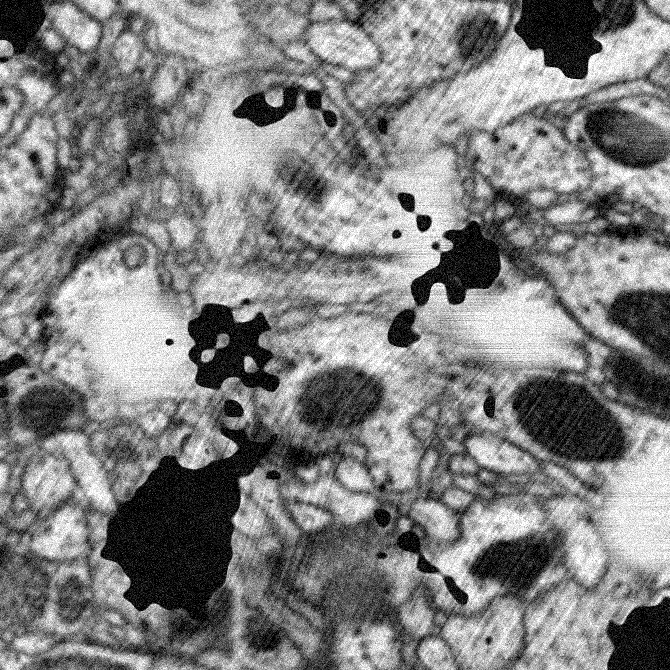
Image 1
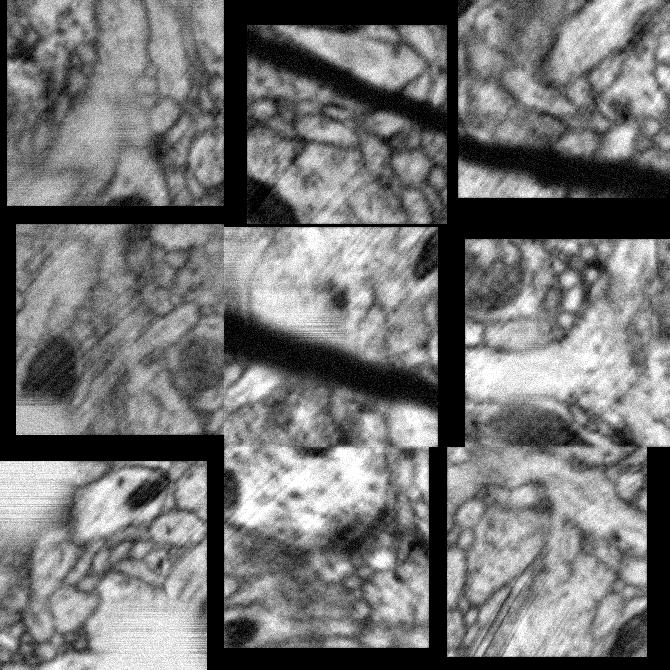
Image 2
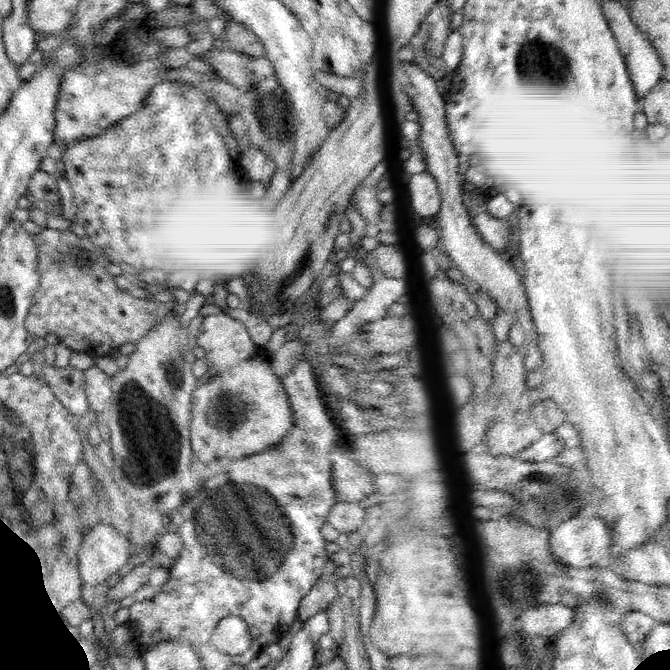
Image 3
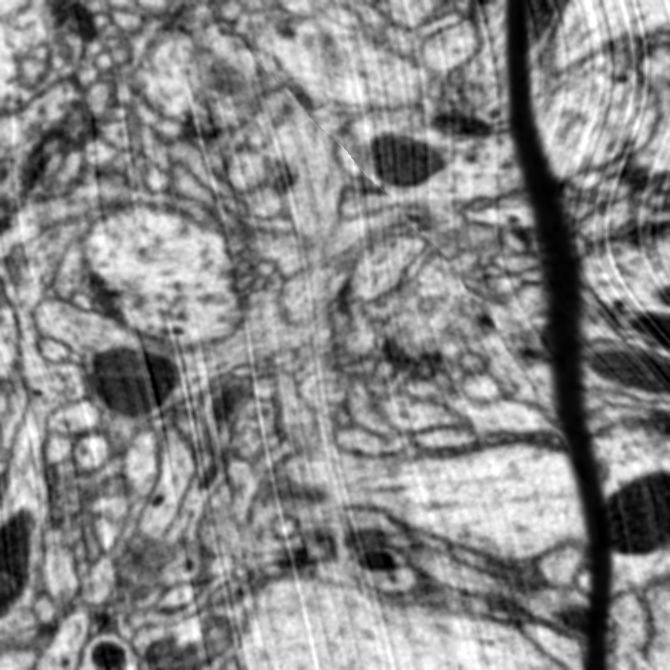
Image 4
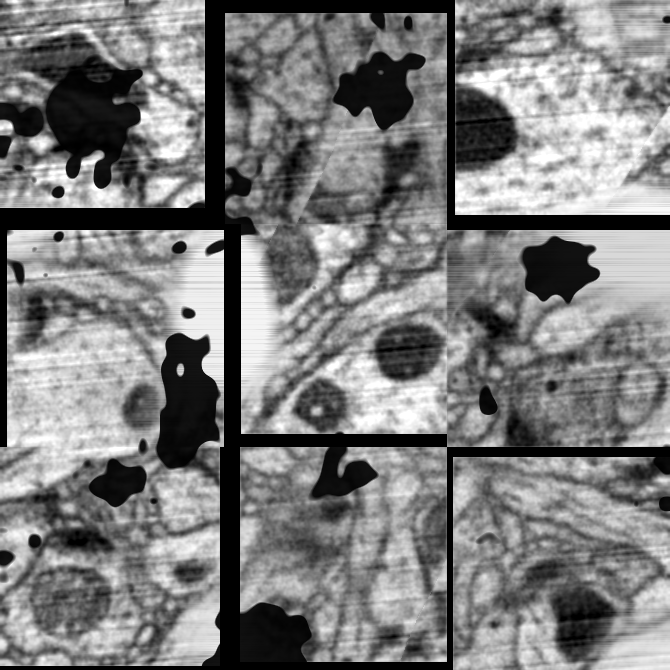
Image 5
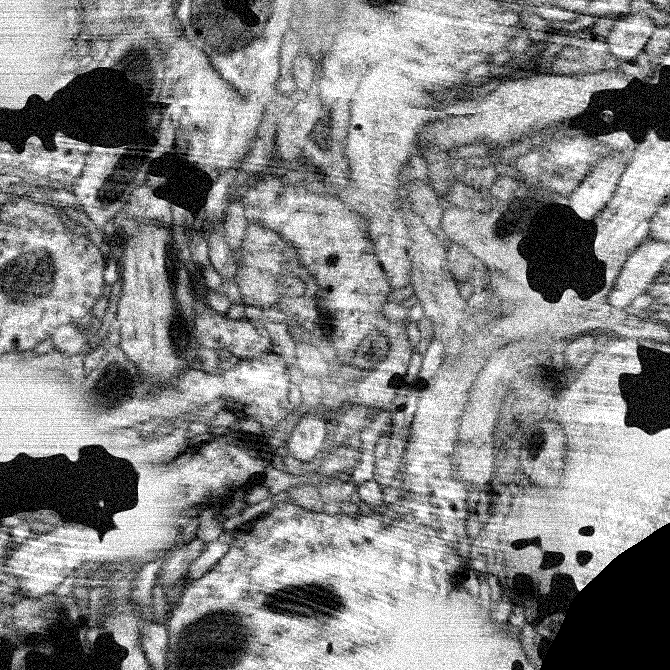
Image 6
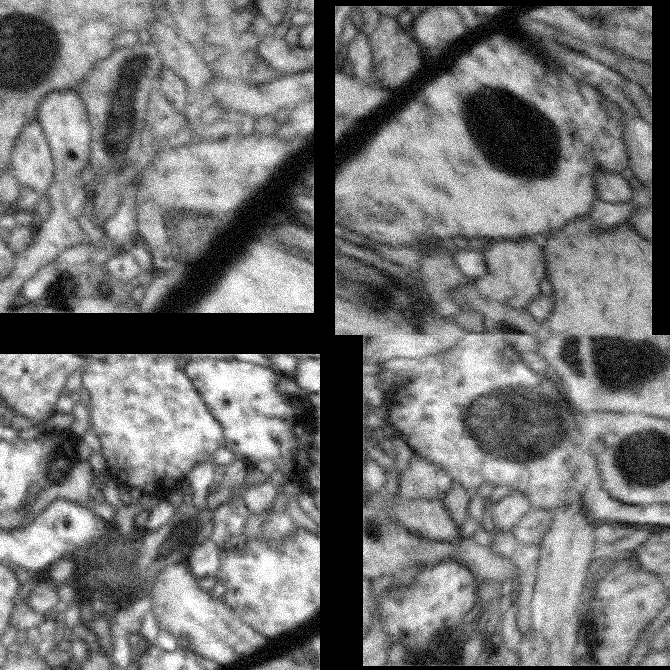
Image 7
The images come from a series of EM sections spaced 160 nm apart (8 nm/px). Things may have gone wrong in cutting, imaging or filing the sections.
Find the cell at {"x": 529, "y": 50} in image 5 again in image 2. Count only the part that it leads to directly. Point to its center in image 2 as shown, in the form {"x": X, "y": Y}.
{"x": 317, "y": 128}

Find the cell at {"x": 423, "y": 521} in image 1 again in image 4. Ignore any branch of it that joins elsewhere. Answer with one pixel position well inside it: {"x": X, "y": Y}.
{"x": 508, "y": 416}

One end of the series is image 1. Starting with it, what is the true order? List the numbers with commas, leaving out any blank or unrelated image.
1, 4, 7, 3, 6, 5, 2

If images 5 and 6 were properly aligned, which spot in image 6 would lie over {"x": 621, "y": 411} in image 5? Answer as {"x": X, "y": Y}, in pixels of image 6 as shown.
{"x": 551, "y": 496}

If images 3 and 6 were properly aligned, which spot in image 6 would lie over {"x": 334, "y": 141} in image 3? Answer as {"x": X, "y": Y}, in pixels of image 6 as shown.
{"x": 136, "y": 407}

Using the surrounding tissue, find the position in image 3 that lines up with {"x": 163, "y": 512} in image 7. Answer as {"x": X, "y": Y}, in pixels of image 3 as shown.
{"x": 270, "y": 173}

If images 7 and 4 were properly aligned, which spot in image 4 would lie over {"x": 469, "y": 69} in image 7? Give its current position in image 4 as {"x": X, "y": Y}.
{"x": 639, "y": 465}

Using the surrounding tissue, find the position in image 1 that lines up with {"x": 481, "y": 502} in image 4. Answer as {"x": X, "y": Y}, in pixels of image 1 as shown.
{"x": 356, "y": 578}

